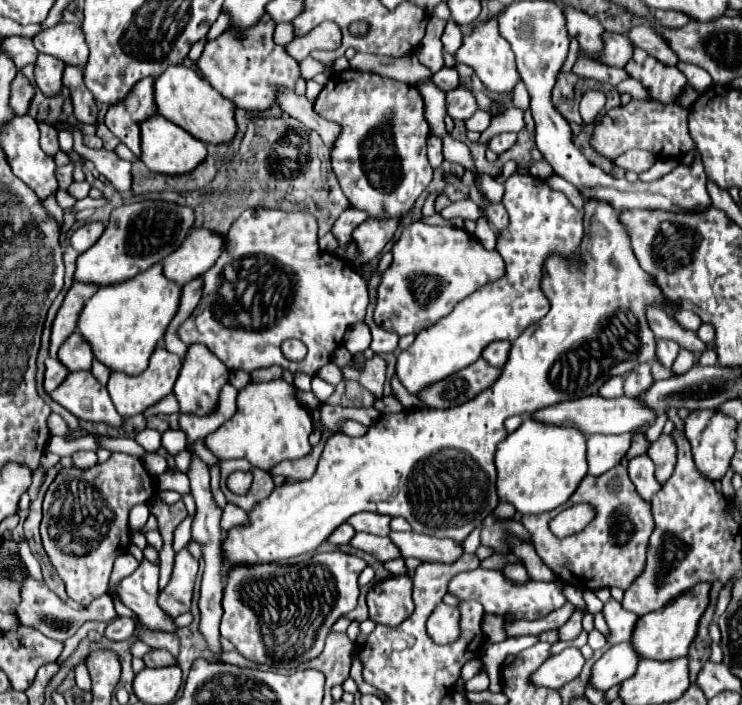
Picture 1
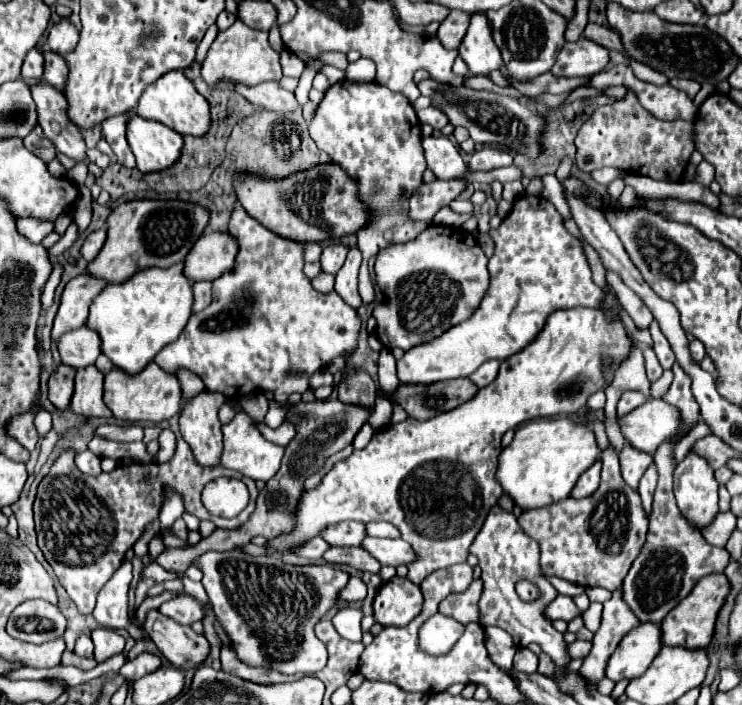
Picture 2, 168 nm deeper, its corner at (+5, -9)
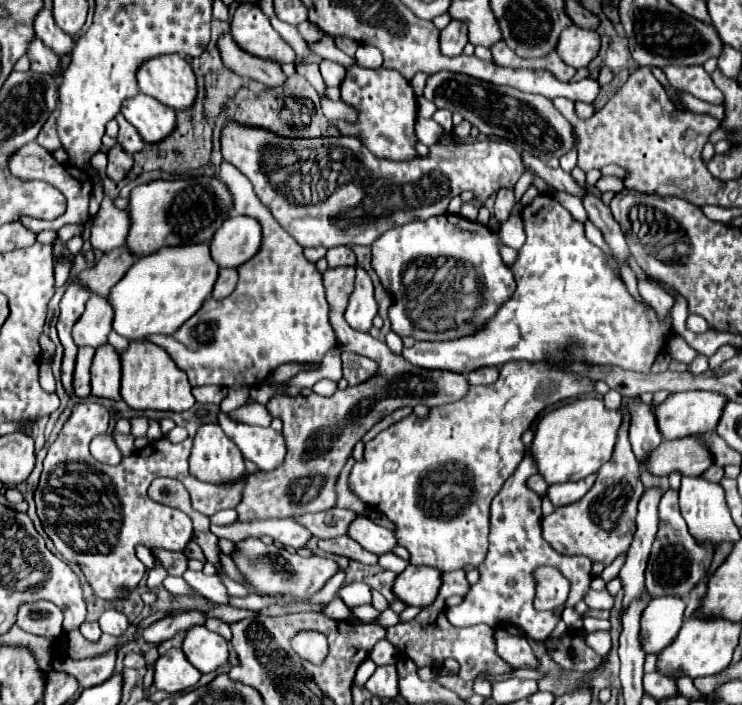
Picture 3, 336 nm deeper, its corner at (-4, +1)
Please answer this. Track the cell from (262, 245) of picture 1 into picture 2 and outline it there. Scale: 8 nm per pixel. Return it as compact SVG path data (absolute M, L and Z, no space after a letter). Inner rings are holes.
M234 204L232 208L228 232L234 232L240 244L240 252L236 256L232 272L226 272L216 282L212 282L216 292L212 304L206 310L192 314L180 338L168 344L168 348L162 348L162 352L156 354L154 362L168 374L188 370L200 376L210 392L222 392L226 398L238 400L252 392L272 390L276 402L284 404L292 392L304 394L310 388L308 376L312 372L328 366L334 358L356 350L360 316L354 308L348 308L348 304L344 304L344 300L340 300L336 292L320 294L312 288L310 280L302 272L304 244L296 244L292 240L276 236L258 220L248 216L248 212L240 204Z

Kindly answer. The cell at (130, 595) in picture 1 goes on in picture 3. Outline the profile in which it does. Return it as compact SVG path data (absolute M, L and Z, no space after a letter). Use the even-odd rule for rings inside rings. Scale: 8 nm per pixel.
M191 626L183 638L183 654L199 672L213 672L227 662L229 642L209 628Z

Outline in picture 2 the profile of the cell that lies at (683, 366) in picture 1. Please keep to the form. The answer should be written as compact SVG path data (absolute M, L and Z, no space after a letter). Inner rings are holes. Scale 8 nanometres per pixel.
M666 370L666 372L662 374L662 378L656 380L656 382L650 386L650 398L654 398L654 400L656 400L656 398L662 398L662 396L668 392L670 384L672 384L672 372Z

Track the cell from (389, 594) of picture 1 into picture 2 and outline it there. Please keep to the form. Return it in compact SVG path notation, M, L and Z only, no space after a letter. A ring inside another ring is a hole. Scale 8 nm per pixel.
M394 576L394 580L384 582L380 586L380 592L376 594L374 618L382 626L406 626L406 624L410 624L420 614L422 602L424 602L424 598L422 598L422 592L420 592L420 588L416 584L412 584L408 578Z

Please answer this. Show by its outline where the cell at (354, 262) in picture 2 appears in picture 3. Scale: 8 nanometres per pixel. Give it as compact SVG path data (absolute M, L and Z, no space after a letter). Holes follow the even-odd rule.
M357 266L357 278L353 294L349 296L349 306L345 310L345 320L351 328L369 332L373 318L377 316L377 302L373 296L373 282L369 274Z

